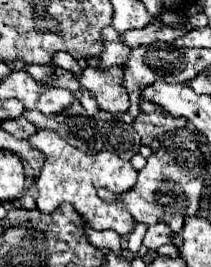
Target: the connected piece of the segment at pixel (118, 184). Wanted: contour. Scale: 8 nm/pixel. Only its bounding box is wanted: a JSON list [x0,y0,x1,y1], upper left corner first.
[28,129,136,237]

